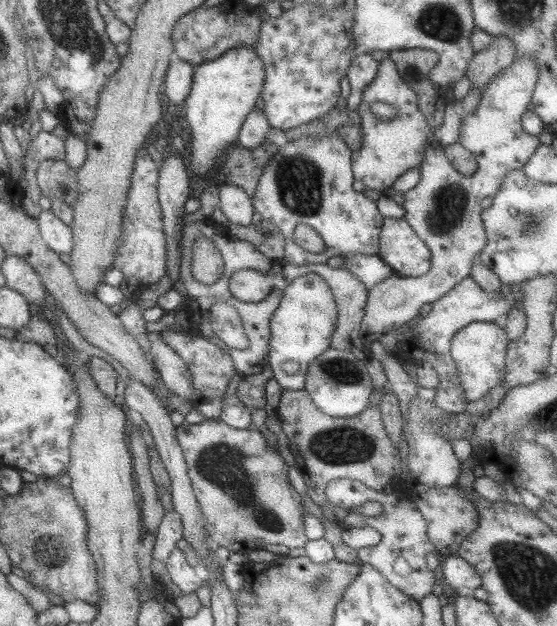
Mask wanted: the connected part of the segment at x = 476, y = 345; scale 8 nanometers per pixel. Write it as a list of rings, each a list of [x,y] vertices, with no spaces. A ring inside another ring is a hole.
[[[475,321],[453,335],[450,341],[450,356],[457,369],[459,385],[468,401],[483,397],[492,387],[500,383],[509,342],[505,330],[493,322]]]

